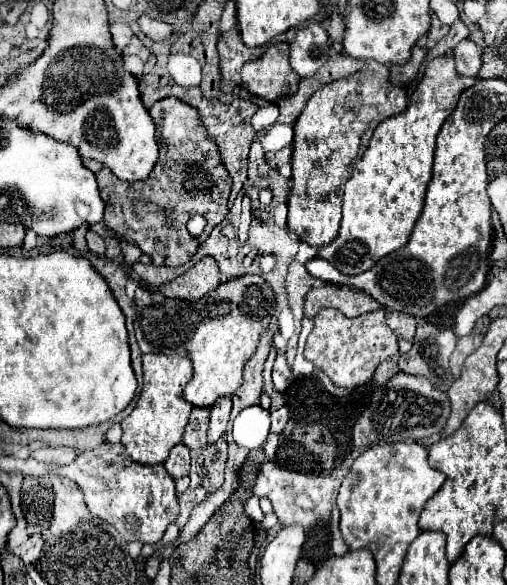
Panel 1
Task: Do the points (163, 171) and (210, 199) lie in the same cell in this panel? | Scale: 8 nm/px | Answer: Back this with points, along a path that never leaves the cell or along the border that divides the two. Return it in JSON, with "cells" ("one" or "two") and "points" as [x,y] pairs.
{"cells":"one","points":[[198,202]]}

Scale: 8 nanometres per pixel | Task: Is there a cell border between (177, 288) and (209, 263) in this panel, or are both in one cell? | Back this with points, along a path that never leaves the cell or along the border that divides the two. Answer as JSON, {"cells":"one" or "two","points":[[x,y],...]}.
{"cells":"one","points":[[195,280]]}

